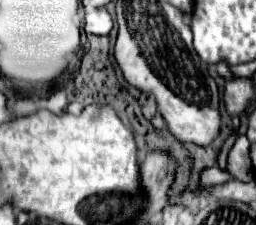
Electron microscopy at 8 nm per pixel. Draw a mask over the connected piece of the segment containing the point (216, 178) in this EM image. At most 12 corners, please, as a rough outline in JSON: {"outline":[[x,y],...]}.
{"outline":[[212,166],[202,172],[202,186],[234,180],[226,168]]}

